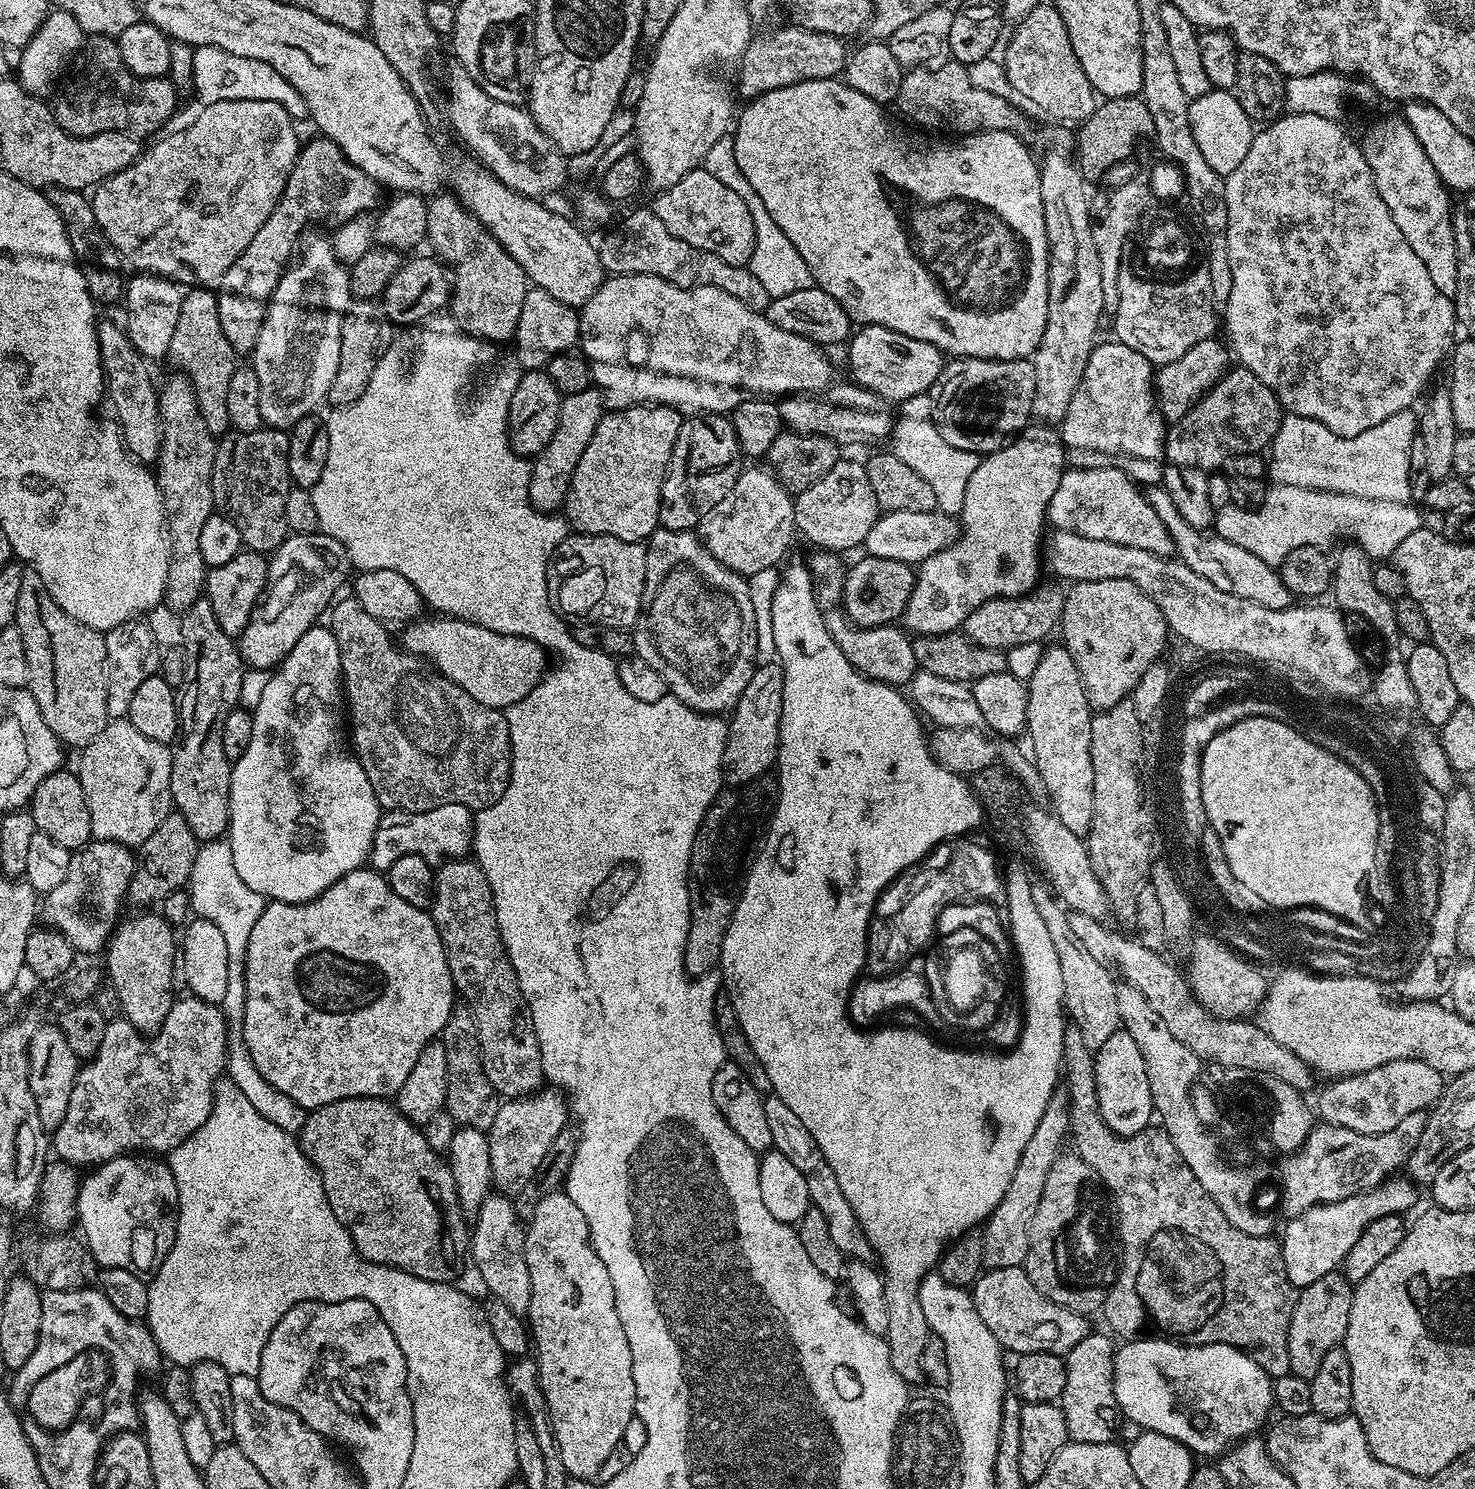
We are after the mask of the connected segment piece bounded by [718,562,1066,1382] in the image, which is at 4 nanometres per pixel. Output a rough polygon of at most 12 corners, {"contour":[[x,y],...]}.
{"contour":[[780,572],[778,795],[718,972],[885,1279],[992,1215],[1062,988],[944,1038],[876,888],[980,804]]}

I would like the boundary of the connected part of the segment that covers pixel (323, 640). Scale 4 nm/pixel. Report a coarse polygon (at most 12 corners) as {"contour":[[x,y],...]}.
{"contour":[[314,626],[232,765],[242,882],[304,904],[365,867],[382,815]]}

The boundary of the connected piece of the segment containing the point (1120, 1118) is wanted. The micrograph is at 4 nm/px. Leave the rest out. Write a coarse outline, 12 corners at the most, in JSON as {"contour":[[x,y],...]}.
{"contour":[[1123,1030],[1095,1049],[1098,1106],[1117,1136],[1153,1123],[1146,1062]]}

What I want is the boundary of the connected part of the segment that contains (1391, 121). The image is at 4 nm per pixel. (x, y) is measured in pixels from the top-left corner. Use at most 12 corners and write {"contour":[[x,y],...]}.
{"contour":[[1399,115],[1362,139],[1434,287],[1458,290],[1453,197]]}

